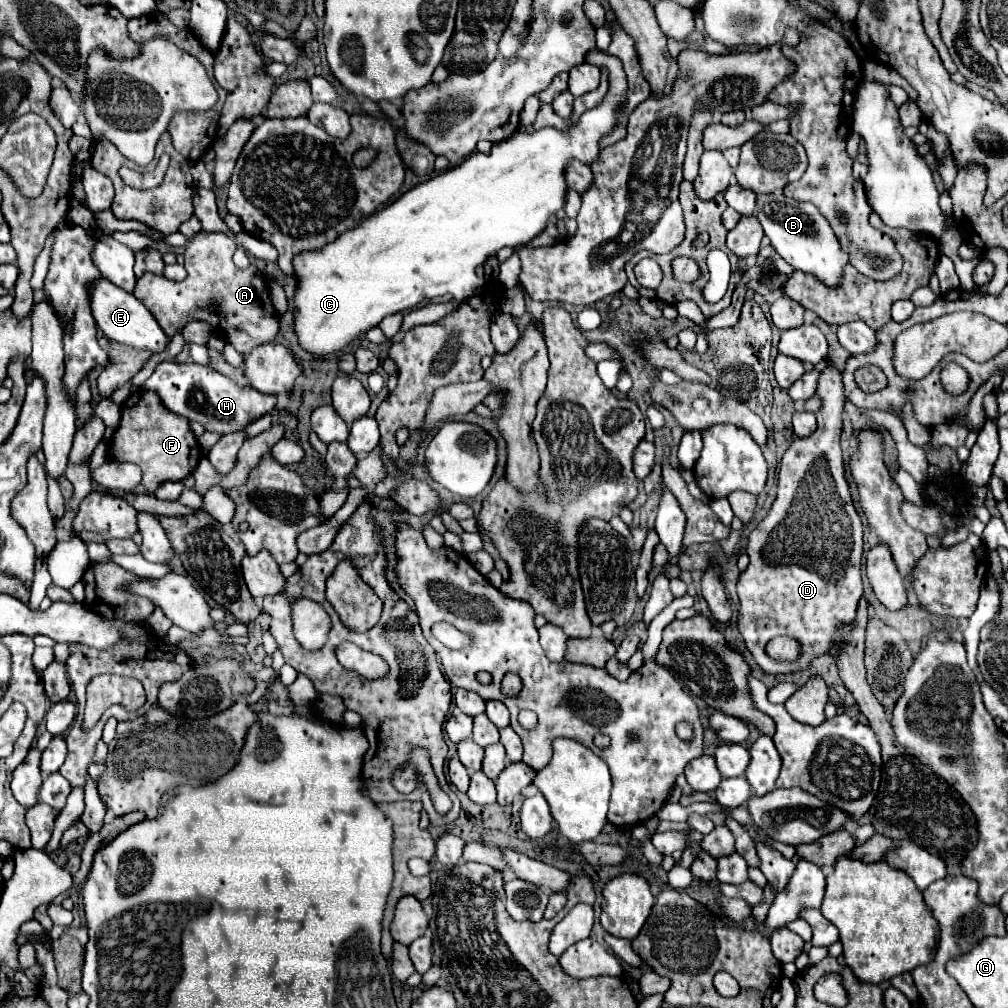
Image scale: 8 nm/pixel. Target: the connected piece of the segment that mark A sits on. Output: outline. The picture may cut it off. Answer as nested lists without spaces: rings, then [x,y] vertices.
[[[200,230],[184,250],[184,266],[188,278],[182,282],[169,282],[163,275],[144,274],[138,278],[134,296],[152,312],[164,334],[172,340],[188,322],[208,322],[220,338],[232,344],[240,354],[248,354],[258,344],[272,342],[280,332],[280,314],[272,306],[268,282],[262,270],[254,264],[238,268],[232,262],[236,242],[224,232]]]

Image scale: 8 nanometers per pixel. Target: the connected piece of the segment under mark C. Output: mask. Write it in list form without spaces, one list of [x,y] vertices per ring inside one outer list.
[[[594,48],[588,52],[586,62],[608,66],[610,90],[600,106],[584,112],[580,120],[570,126],[568,134],[554,128],[544,128],[534,134],[516,132],[508,138],[508,142],[494,144],[492,154],[476,152],[468,158],[468,162],[414,186],[390,206],[364,216],[358,226],[346,230],[324,248],[294,256],[294,334],[302,350],[312,356],[340,354],[360,334],[376,328],[386,316],[412,310],[414,306],[436,296],[452,294],[456,302],[462,304],[470,296],[482,292],[484,282],[474,270],[486,260],[488,254],[496,254],[502,246],[514,248],[518,244],[526,244],[544,230],[548,218],[564,206],[564,196],[568,190],[564,180],[566,162],[570,158],[578,158],[584,164],[590,164],[598,158],[598,140],[608,128],[614,126],[614,112],[626,100],[626,78],[618,58]]]

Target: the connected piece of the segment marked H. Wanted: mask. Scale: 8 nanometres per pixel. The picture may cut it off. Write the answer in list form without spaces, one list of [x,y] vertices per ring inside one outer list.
[[[196,362],[158,364],[154,374],[144,382],[144,388],[158,390],[160,400],[164,402],[164,406],[168,406],[168,410],[180,416],[186,416],[190,420],[198,420],[204,426],[204,430],[216,432],[222,436],[236,430],[244,430],[248,424],[252,424],[254,420],[258,420],[260,416],[276,408],[274,394],[260,394],[250,386],[238,386],[224,374]]]

